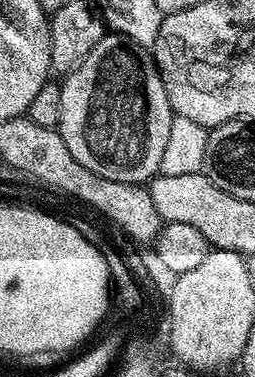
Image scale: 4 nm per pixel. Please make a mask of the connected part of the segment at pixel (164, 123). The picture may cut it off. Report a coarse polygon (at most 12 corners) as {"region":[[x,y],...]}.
{"region":[[107,32],[61,86],[88,171],[158,173],[170,107],[147,46]]}

